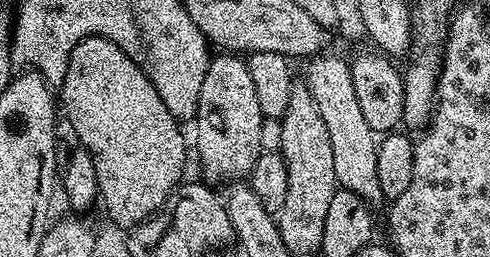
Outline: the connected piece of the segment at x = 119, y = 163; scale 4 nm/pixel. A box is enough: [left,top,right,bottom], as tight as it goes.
[61,36,187,230]

